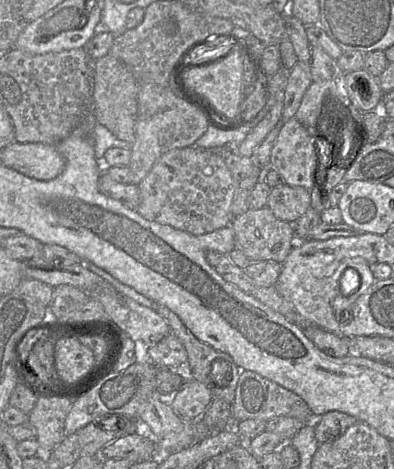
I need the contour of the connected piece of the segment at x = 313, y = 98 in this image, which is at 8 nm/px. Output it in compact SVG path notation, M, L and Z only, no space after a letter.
M345 74L334 80L313 81L302 98L295 118L306 127L316 128L320 108L324 106L328 96L330 99L339 99L344 106L351 105L345 87Z

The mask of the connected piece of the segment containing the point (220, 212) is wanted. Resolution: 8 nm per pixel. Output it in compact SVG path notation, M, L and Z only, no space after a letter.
M186 147L163 154L148 175L138 184L141 203L137 209L146 220L169 225L194 235L210 233L231 224L231 205L238 188L237 182L225 163L225 154L235 150Z

